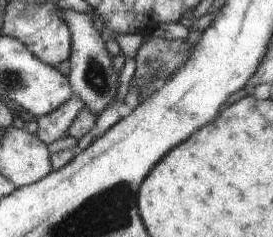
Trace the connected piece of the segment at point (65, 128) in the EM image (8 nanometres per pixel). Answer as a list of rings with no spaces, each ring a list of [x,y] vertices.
[[[71,97],[65,104],[48,115],[40,117],[36,135],[46,145],[69,135],[69,127],[82,109],[84,102],[79,97]]]

